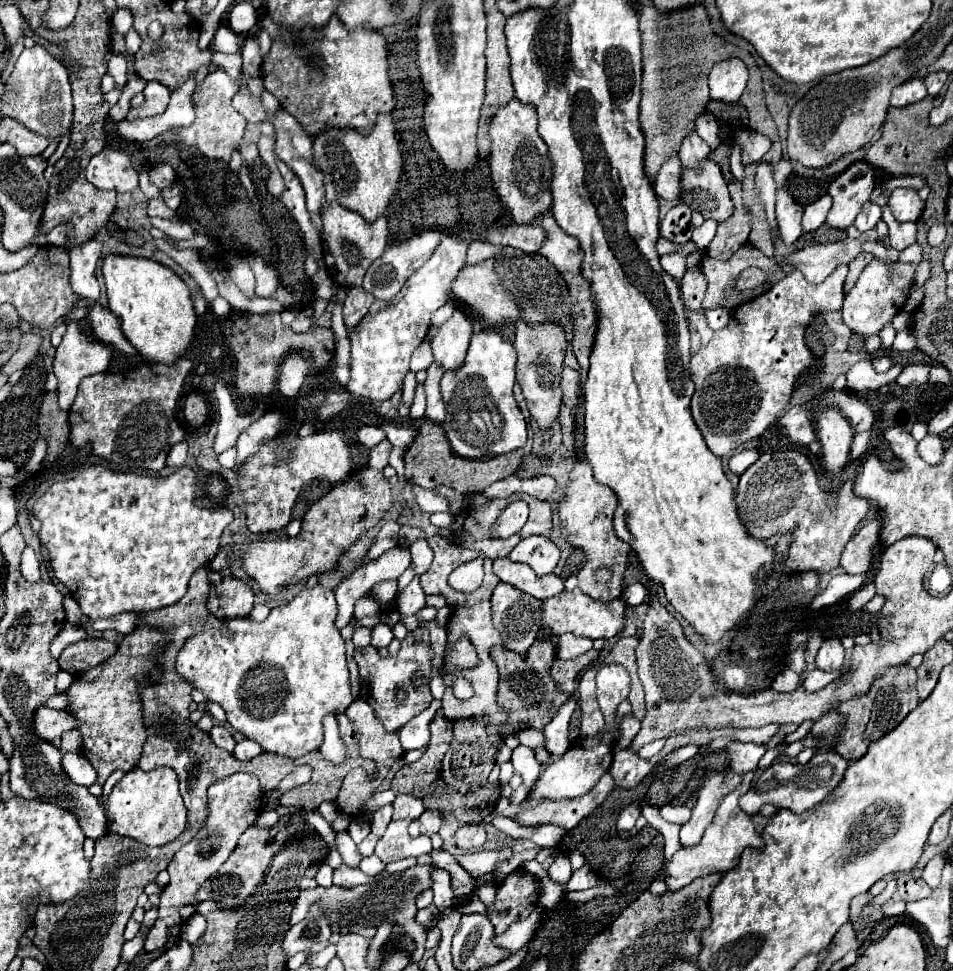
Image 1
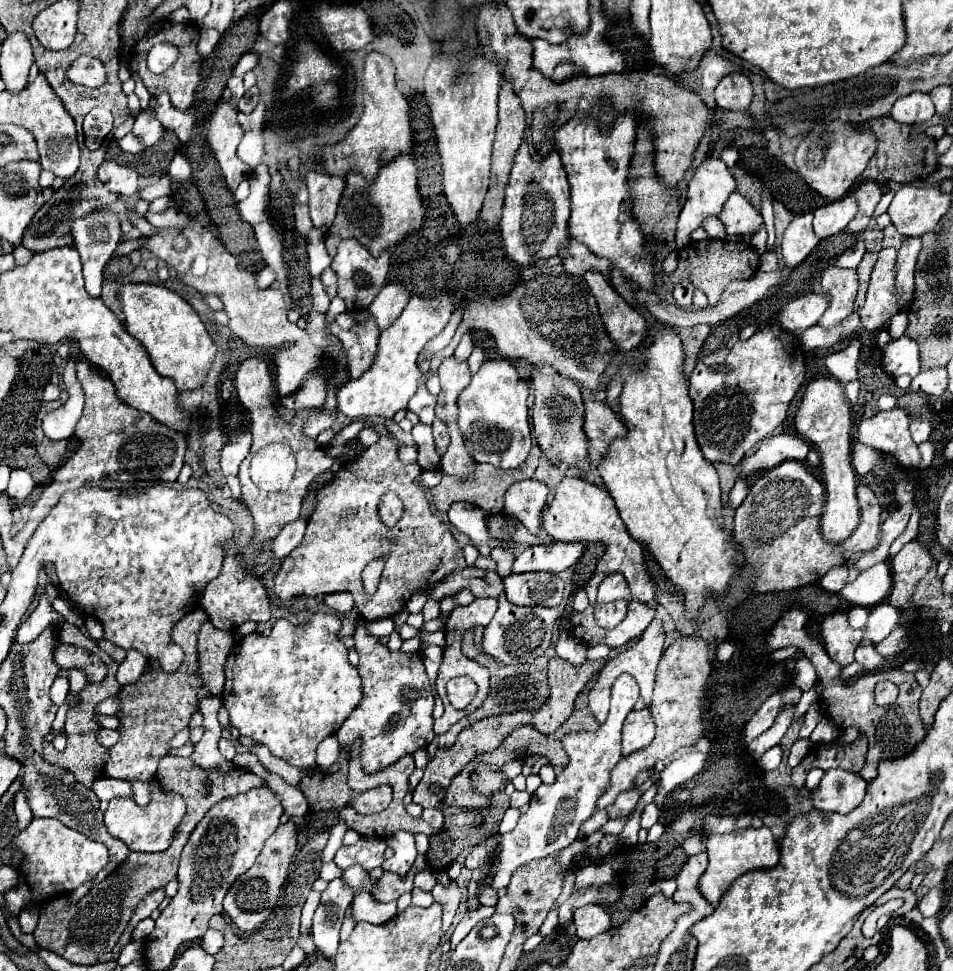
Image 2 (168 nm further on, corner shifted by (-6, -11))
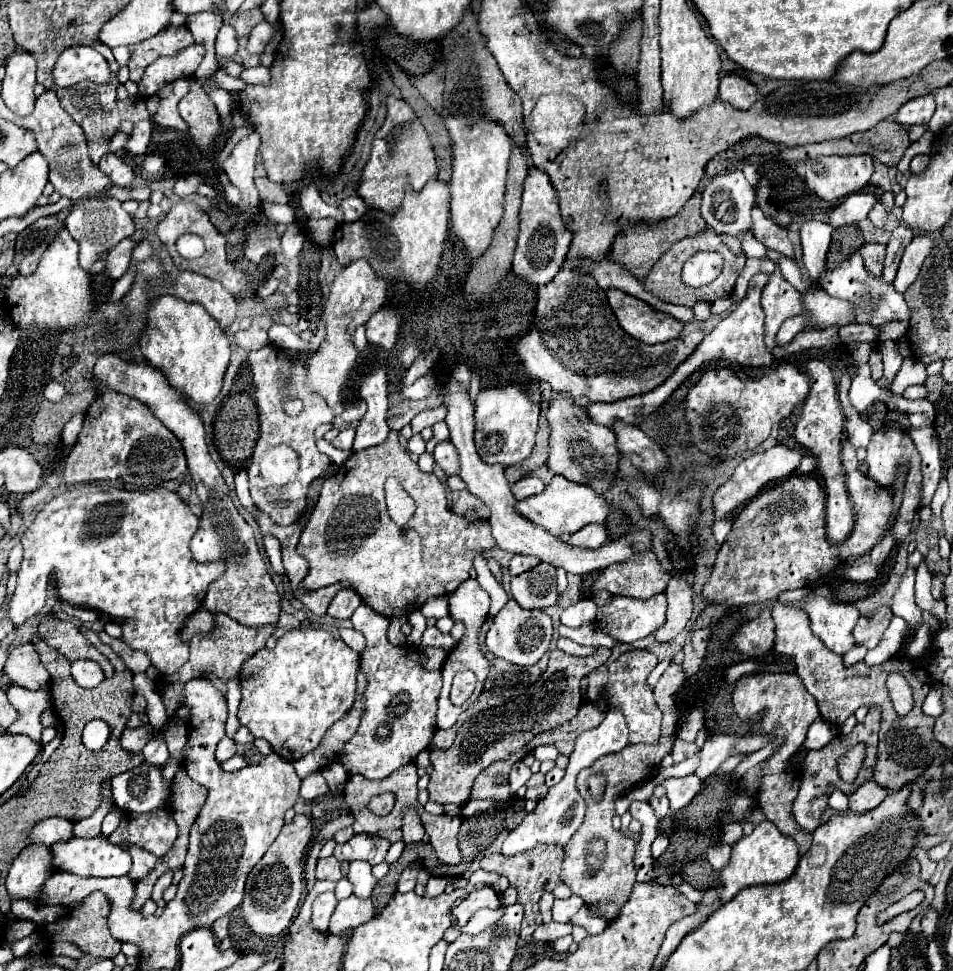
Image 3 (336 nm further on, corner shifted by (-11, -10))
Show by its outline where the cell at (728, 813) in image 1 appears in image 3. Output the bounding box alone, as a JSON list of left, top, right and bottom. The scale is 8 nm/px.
[720,820,800,902]

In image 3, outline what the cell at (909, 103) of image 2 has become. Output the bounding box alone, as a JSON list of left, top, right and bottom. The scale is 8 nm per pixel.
[896,94,934,124]

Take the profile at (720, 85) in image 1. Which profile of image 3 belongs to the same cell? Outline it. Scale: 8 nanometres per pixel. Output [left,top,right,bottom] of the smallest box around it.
[720,74,758,110]

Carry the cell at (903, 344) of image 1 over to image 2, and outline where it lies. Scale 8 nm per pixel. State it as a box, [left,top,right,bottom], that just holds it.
[883,335,919,377]

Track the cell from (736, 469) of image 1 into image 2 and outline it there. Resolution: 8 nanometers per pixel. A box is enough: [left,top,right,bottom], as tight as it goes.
[729,477,747,507]

